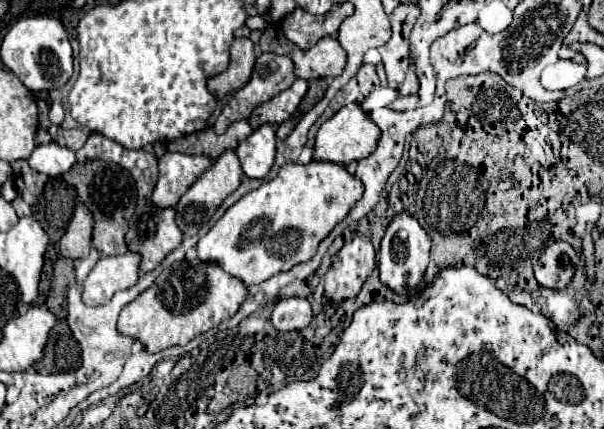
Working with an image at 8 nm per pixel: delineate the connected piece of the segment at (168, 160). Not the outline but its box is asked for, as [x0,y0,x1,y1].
[152,152,212,208]

